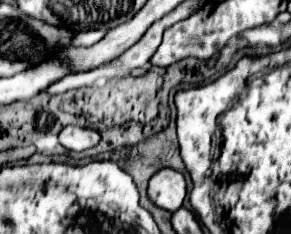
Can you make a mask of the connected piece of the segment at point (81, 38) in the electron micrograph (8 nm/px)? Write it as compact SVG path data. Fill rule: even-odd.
M96 28L96 30L85 30L82 32L74 32L74 38L71 41L71 44L76 47L88 47L99 40L101 40L108 30L104 28Z

